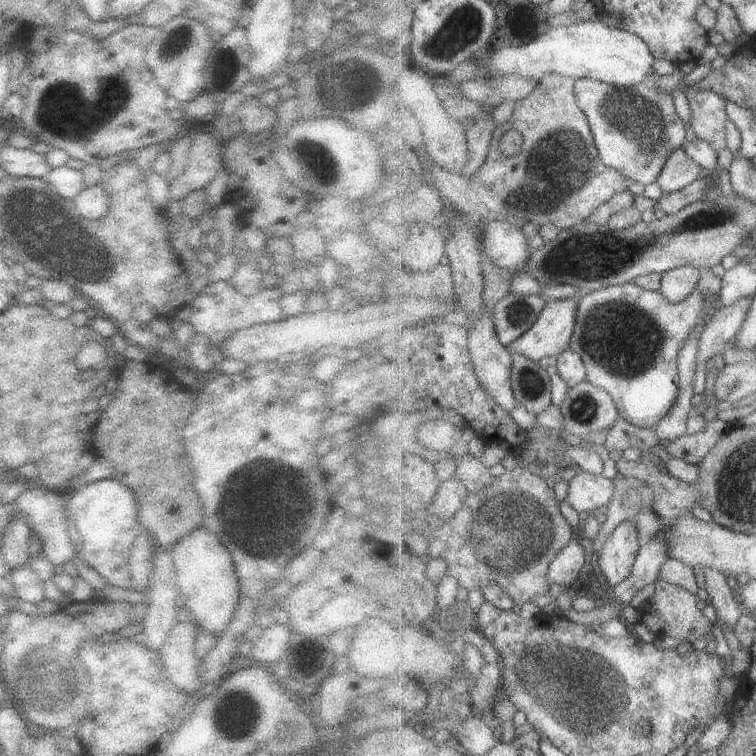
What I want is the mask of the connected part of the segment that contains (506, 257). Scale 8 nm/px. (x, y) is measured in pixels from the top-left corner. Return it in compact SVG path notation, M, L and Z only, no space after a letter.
M510 221L486 223L481 235L481 249L496 266L511 272L524 270L533 254L530 240L522 227Z

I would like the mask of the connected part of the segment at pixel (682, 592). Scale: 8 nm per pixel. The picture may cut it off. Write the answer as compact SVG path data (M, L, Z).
M661 579L656 585L657 591L654 596L638 610L640 612L639 620L646 623L659 639L669 636L694 643L701 638L712 636L713 629L717 624L706 618L706 614L703 612L703 603L693 591Z

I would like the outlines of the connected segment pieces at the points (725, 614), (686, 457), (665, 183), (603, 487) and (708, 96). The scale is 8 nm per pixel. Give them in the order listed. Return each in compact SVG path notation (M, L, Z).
M700 567L704 571L709 591L709 602L714 605L718 613L718 620L725 622L734 631L738 622L744 616L744 607L730 586L728 576L720 570L711 567Z
M716 419L710 421L709 428L694 435L685 435L673 442L667 443L666 448L674 459L682 459L689 464L700 465L702 460L714 450L728 433L729 422Z
M680 148L671 155L658 181L665 195L670 195L686 189L705 174L705 168L693 160L684 148Z
M582 470L570 481L566 501L578 512L591 513L609 506L617 487L613 478L608 478L599 471Z
M687 86L685 94L693 109L693 126L700 139L708 140L719 152L728 147L726 142L726 120L729 101L718 92Z

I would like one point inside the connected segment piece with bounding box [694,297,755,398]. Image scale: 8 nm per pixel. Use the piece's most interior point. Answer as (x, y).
(721, 335)

